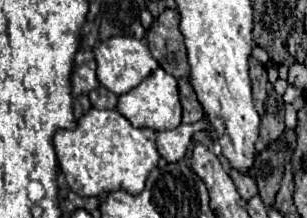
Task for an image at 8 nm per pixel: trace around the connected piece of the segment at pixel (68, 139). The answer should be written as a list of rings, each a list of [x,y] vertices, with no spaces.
[[[91,108],[77,120],[75,130],[59,130],[53,136],[53,146],[69,188],[79,196],[89,198],[115,190],[139,194],[145,188],[149,172],[159,162],[155,136],[157,134],[149,128],[133,128],[117,110]]]

